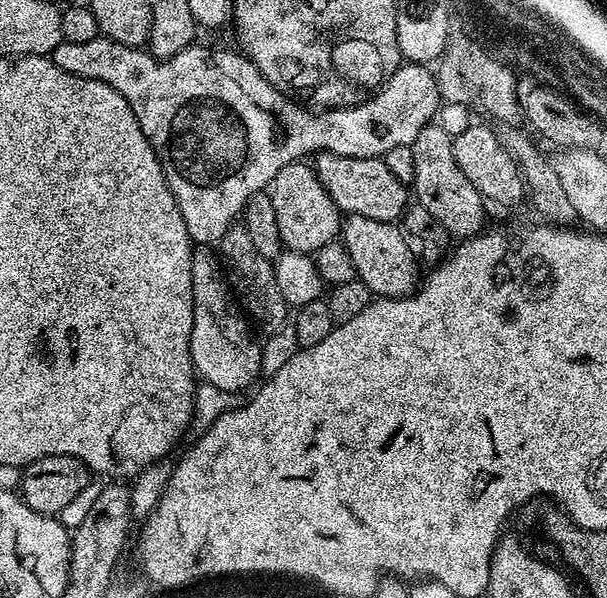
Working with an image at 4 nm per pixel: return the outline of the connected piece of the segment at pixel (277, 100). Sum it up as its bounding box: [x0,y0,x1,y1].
[49,37,441,245]

